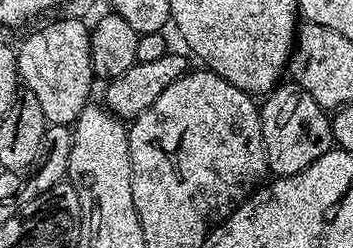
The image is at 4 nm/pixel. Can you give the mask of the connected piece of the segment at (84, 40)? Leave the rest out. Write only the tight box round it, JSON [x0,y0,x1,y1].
[16,16,94,126]

